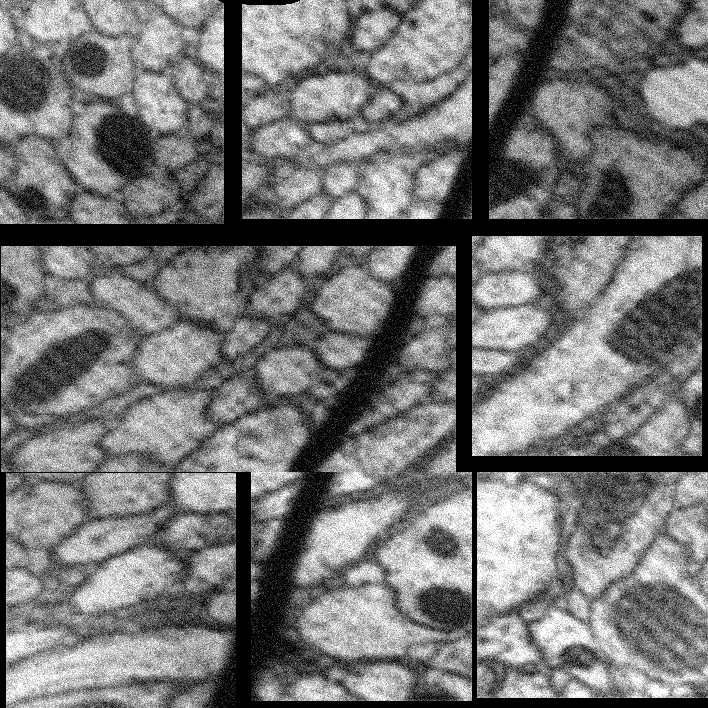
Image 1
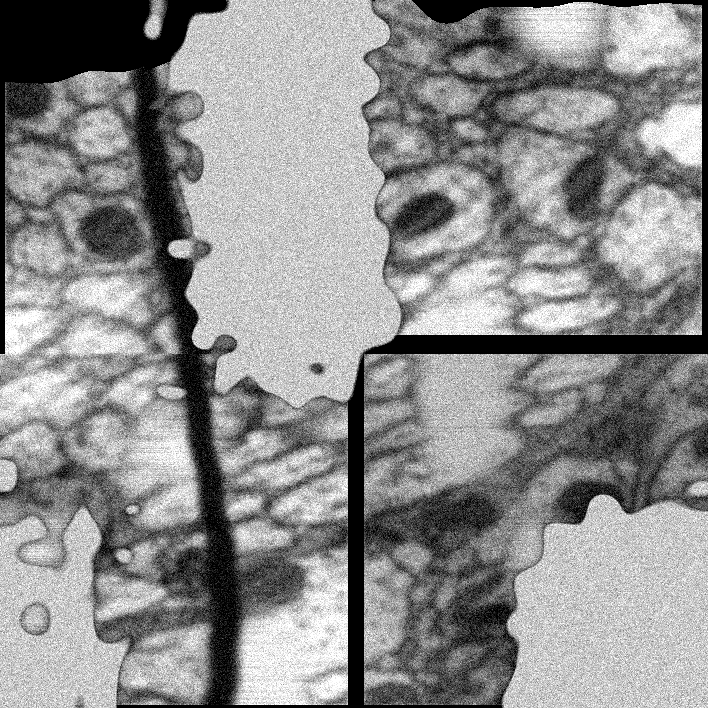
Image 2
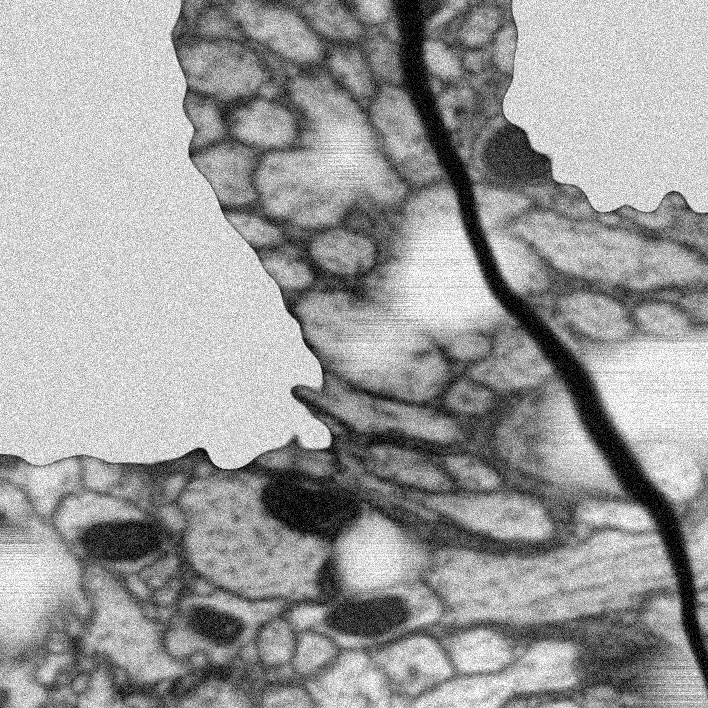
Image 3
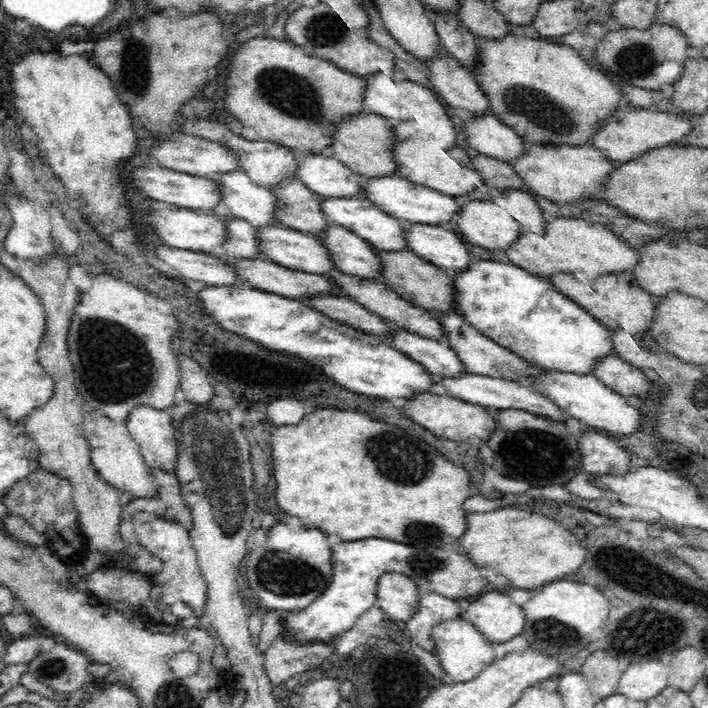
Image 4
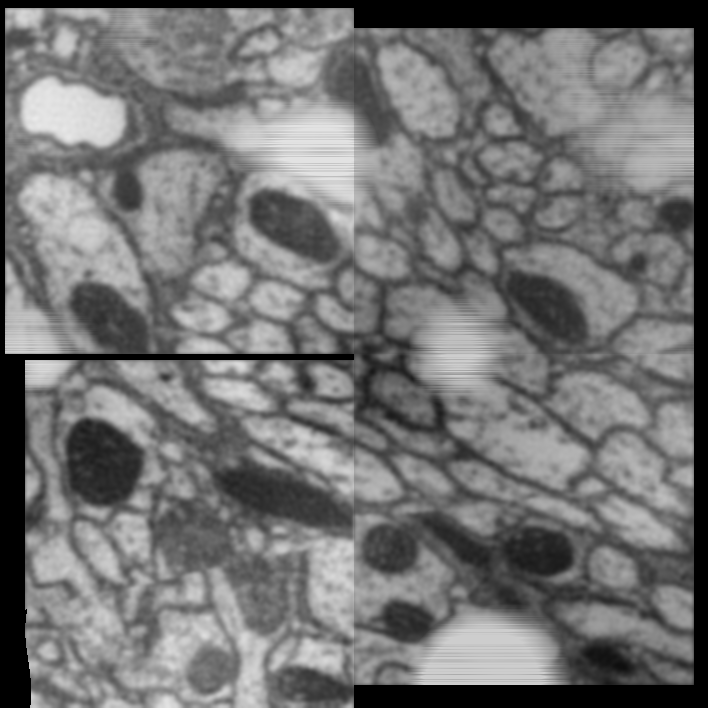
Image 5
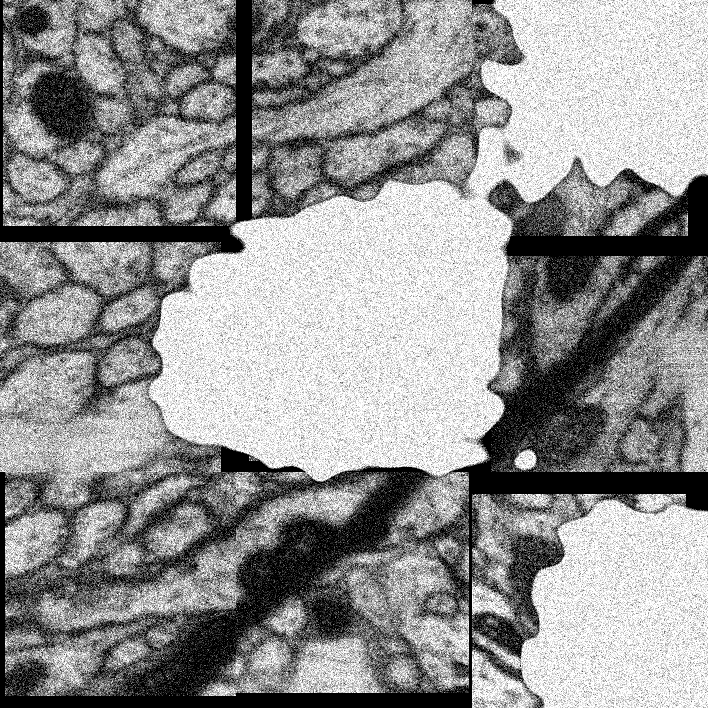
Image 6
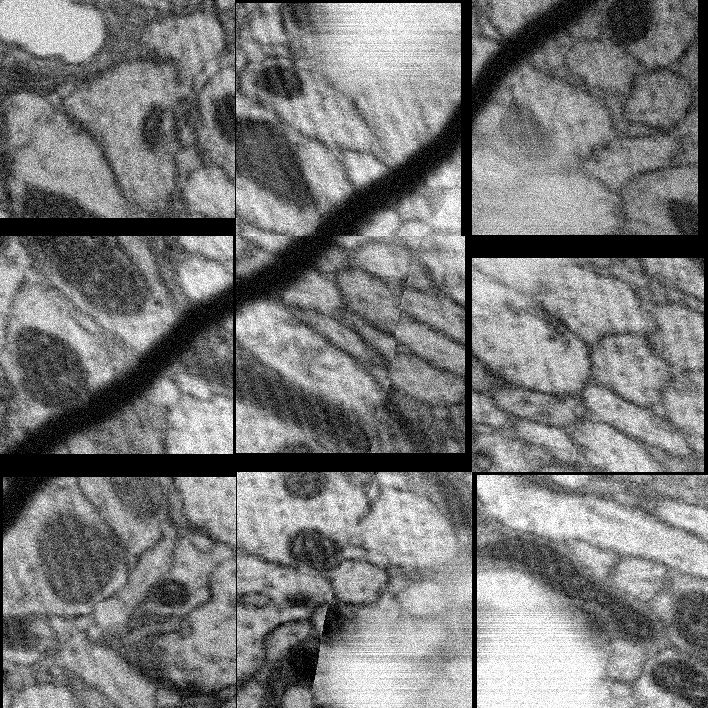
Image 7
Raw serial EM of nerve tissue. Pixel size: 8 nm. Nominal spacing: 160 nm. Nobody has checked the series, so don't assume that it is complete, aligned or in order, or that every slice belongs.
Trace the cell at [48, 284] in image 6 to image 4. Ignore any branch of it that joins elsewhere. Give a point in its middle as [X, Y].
[630, 133]

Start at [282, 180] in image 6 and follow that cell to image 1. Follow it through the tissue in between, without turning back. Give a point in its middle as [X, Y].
[385, 186]

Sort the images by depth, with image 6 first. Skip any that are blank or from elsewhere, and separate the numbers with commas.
6, 1, 7, 5, 4, 2, 3

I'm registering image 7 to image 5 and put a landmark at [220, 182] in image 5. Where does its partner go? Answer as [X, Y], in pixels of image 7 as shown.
[173, 78]

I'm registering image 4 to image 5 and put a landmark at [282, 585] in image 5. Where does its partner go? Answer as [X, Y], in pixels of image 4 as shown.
[246, 477]

